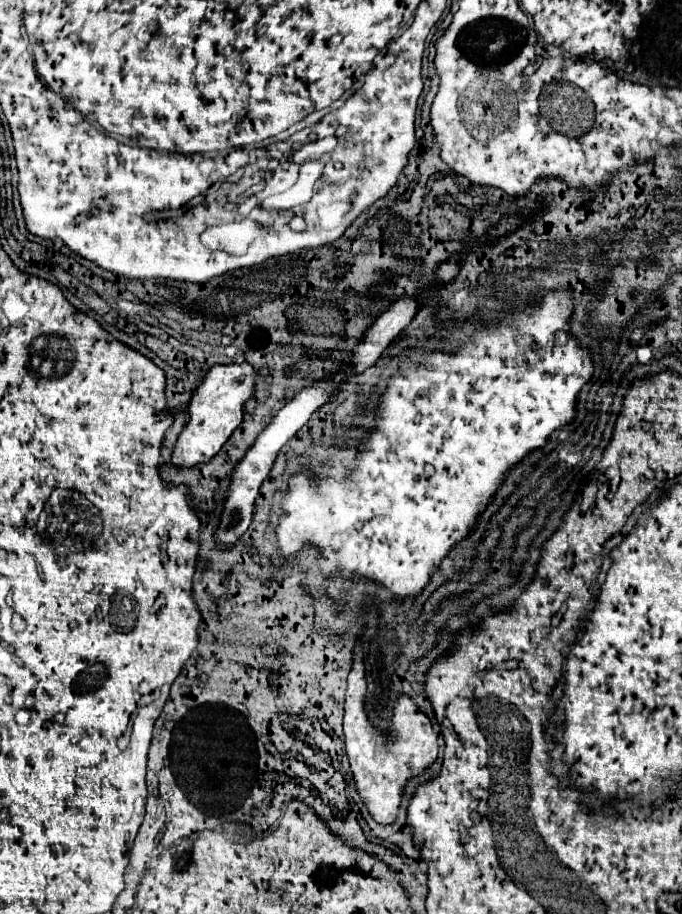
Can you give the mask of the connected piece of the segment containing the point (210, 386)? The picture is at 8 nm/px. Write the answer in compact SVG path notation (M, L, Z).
M248 363L214 365L202 375L200 385L194 389L194 395L190 397L188 423L178 435L178 441L172 451L170 463L174 467L178 469L198 467L202 463L208 463L208 459L222 449L232 431L242 423L244 403L254 395L254 379L256 379L256 369Z

